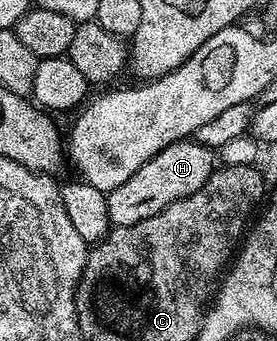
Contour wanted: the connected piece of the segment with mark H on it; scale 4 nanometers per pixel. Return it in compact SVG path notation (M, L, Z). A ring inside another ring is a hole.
M194 140L173 142L163 151L157 152L151 160L142 164L125 184L107 194L112 227L149 220L149 216L157 216L157 212L169 208L169 204L193 196L193 192L200 190L209 180L211 173L217 169L215 154L212 147L202 146Z

